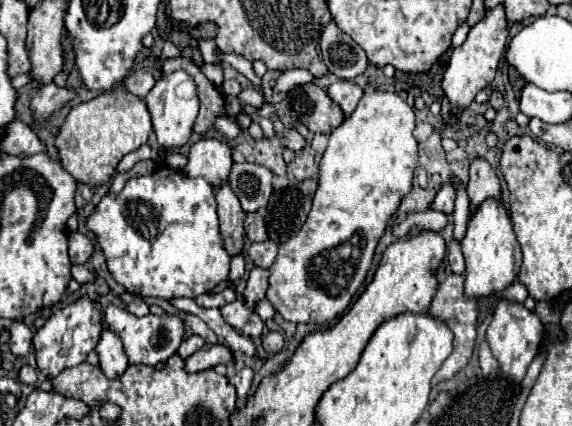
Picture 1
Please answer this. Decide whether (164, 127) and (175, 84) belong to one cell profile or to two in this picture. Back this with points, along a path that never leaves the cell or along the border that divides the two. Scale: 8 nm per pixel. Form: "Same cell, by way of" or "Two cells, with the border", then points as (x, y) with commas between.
Same cell, by way of (165, 122), (171, 89)

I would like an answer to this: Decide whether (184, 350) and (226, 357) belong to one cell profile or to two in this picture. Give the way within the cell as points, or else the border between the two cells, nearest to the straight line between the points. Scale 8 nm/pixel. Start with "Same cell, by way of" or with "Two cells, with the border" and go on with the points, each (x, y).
Two cells, with the border (184, 359), (192, 356), (206, 343)

